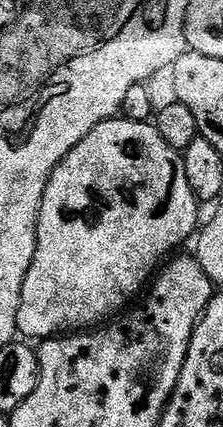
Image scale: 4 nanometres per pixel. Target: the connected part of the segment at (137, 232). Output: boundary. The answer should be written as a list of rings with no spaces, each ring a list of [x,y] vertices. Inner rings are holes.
[[[117,118],[94,126],[94,130],[90,130],[90,134],[86,134],[86,138],[82,138],[82,142],[78,142],[78,146],[74,146],[74,150],[70,150],[70,154],[55,168],[52,177],[48,179],[46,194],[42,198],[40,213],[38,214],[34,262],[30,262],[26,282],[22,282],[22,294],[20,295],[18,318],[16,319],[17,333],[32,342],[60,338],[65,334],[80,334],[85,330],[92,330],[103,325],[105,323],[103,320],[107,316],[114,315],[119,308],[125,307],[124,309],[127,309],[129,307],[128,300],[134,299],[139,294],[140,287],[144,283],[145,287],[153,279],[161,261],[171,257],[177,251],[175,248],[179,244],[186,243],[188,239],[189,243],[197,235],[198,225],[201,223],[199,207],[201,208],[201,205],[196,199],[194,190],[190,190],[190,181],[186,178],[183,155],[177,149],[171,148],[166,142],[166,138],[162,138],[162,134],[156,128],[155,123],[143,124],[142,122]]]

